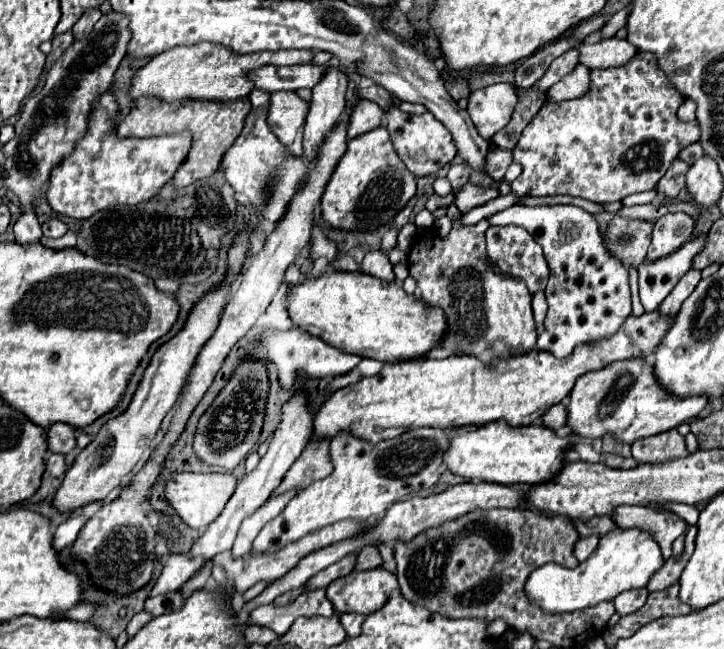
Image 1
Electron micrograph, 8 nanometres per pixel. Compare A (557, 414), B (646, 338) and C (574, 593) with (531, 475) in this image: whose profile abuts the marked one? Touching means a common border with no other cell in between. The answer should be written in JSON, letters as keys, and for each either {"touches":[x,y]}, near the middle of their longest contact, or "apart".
{"A":{"touches":[545,426]},"B":{"touches":[496,420]},"C":"apart"}

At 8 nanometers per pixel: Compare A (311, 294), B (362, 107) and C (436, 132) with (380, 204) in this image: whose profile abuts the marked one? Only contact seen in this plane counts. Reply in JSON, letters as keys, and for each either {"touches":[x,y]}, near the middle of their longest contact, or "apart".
{"A":"apart","B":{"touches":[366,132]},"C":{"touches":[396,153]}}

